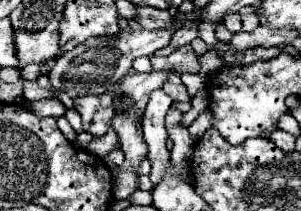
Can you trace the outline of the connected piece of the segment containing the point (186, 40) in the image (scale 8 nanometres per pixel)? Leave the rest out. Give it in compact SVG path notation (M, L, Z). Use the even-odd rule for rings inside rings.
M180 28L178 29L173 36L171 42L165 48L158 50L155 52L155 55L158 56L168 56L172 52L174 52L179 46L183 44L190 44L193 39L198 37L197 28Z

